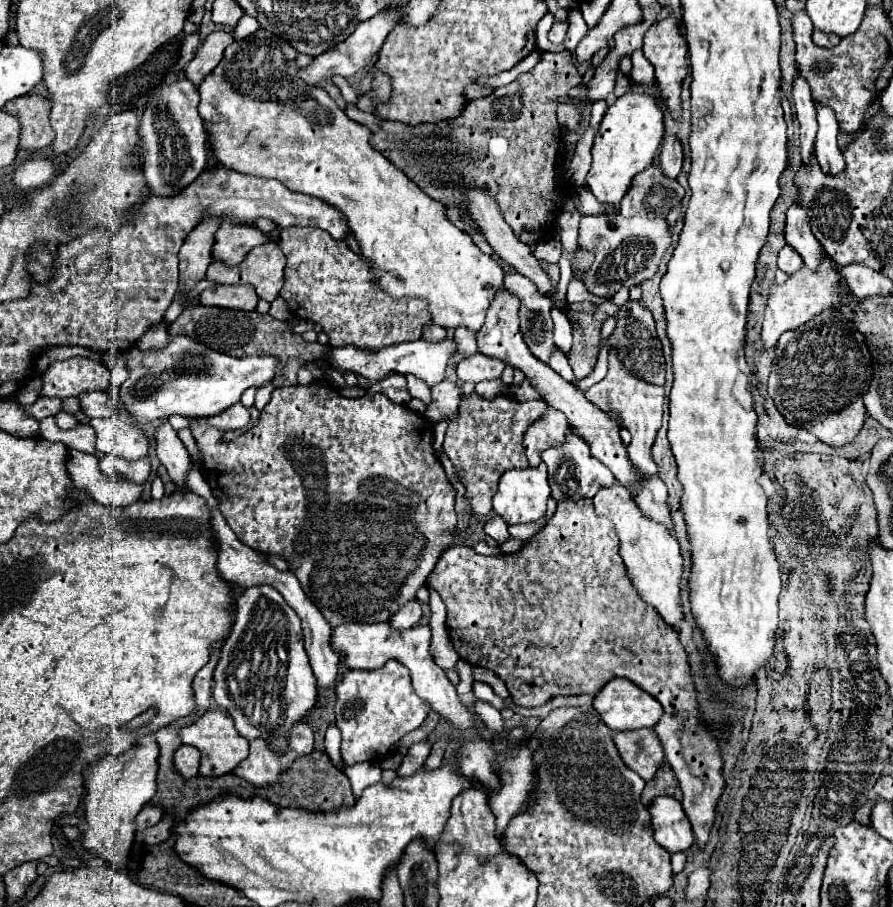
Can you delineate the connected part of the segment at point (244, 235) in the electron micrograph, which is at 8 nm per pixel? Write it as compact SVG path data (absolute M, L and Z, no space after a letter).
M222 222L214 238L216 242L212 246L212 260L226 266L238 266L254 246L266 242L266 236L250 224L234 226L232 222Z

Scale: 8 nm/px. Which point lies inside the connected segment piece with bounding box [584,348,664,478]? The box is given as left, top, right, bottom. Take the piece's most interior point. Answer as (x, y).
(640, 405)

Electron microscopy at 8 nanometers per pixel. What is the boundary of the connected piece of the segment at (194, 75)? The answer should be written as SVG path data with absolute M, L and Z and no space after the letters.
M216 30L212 34L206 36L206 40L200 44L200 48L196 50L194 60L186 66L184 74L186 78L190 78L194 82L194 86L198 86L222 60L226 46L232 42L232 34L224 32L224 30Z

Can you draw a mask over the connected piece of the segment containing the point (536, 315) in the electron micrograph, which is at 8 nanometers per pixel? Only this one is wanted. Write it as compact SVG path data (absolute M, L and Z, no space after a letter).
M506 274L504 286L522 300L520 306L520 330L524 334L524 342L528 344L530 352L544 364L548 364L556 344L552 338L552 302L538 294L532 282L522 274Z

